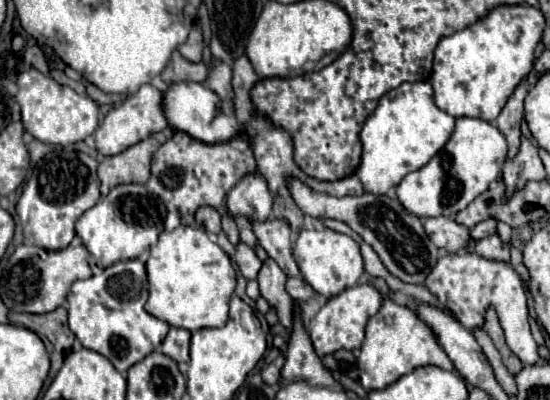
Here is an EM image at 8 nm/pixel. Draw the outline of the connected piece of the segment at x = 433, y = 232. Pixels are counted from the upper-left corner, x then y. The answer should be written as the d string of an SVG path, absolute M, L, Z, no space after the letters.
M438 216L438 218L428 218L424 222L424 230L428 238L448 254L456 254L460 250L468 248L470 242L470 230L466 226L456 224L452 218Z

